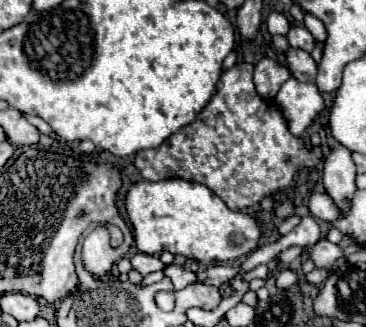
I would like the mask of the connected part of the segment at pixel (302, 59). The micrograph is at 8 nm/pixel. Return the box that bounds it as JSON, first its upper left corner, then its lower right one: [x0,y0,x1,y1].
[284,48,318,82]

